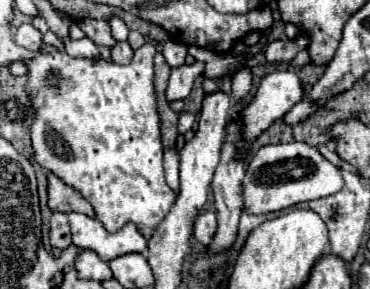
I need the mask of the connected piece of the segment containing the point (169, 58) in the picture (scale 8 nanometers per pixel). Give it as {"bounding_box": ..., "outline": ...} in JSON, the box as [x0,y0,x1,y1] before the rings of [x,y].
{"bounding_box":[163,39,187,67],"outline":[[[169,39],[165,45],[163,45],[163,57],[165,61],[171,65],[171,67],[179,67],[185,63],[185,57],[187,57],[187,45],[181,43],[181,41],[175,41],[175,39]]]}

